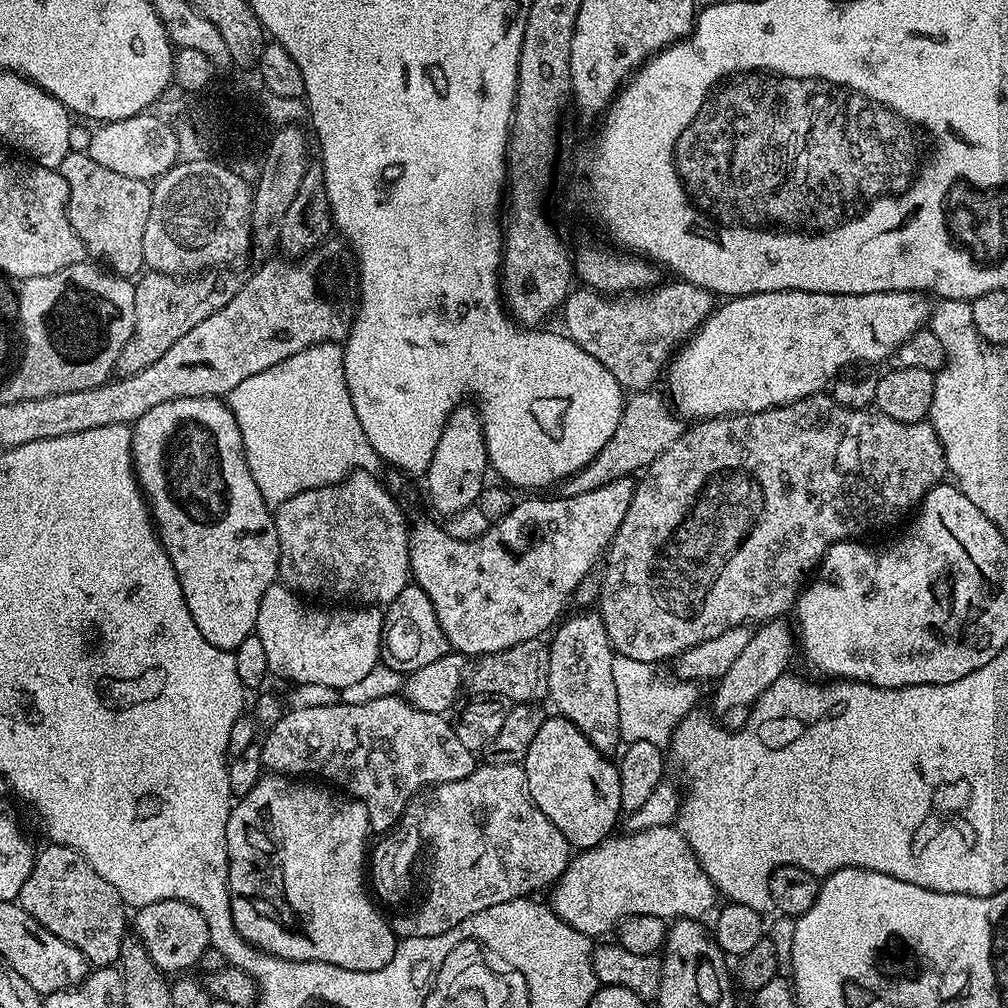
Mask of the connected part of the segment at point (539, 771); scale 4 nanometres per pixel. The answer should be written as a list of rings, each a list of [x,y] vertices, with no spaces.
[[[559,714],[553,717],[553,720],[552,717],[545,719],[538,734],[534,734],[534,742],[530,742],[530,750],[526,750],[526,758],[522,762],[528,783],[528,797],[536,803],[538,810],[542,810],[542,814],[546,814],[546,818],[550,818],[550,822],[554,822],[554,826],[558,826],[558,830],[562,830],[573,849],[598,847],[613,835],[612,827],[615,826],[616,819],[619,816],[621,819],[622,816],[620,769],[607,755],[591,745],[585,734],[578,730],[578,726]]]

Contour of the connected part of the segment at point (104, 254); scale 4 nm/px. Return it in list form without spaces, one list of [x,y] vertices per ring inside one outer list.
[[[68,152],[58,171],[68,187],[68,221],[74,234],[78,234],[91,255],[93,252],[101,256],[115,275],[135,277],[145,267],[142,234],[146,234],[146,218],[150,218],[152,184],[106,170],[106,166],[98,166],[87,152]]]

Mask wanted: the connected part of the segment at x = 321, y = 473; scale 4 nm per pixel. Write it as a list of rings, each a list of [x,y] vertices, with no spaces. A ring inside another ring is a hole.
[[[339,343],[313,344],[268,371],[272,372],[272,412],[244,414],[244,420],[236,420],[250,474],[268,505],[276,508],[307,489],[339,484],[355,471],[379,473],[382,461],[374,446],[366,440],[362,422],[354,411],[352,396],[346,386],[344,350]]]

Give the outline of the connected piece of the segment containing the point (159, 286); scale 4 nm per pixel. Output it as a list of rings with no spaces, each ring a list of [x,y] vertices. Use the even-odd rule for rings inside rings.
[[[205,270],[191,278],[145,271],[135,281],[134,330],[126,346],[122,346],[122,354],[118,354],[116,372],[125,377],[146,370],[146,366],[158,362],[182,334],[190,334],[202,318],[209,318],[210,314],[226,306],[238,294],[242,283],[242,276],[232,271],[236,270]]]

